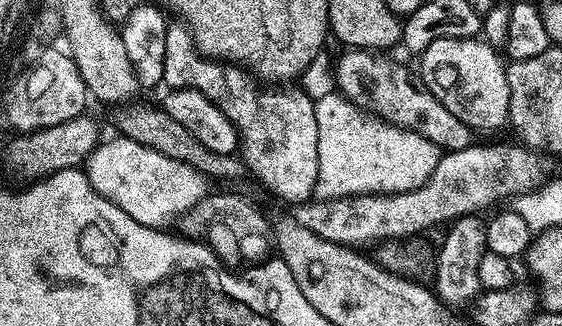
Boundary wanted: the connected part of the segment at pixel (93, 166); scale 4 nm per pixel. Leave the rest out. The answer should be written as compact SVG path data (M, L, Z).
M114 135L111 141L103 140L90 152L90 158L84 162L86 178L92 183L92 187L101 197L116 203L120 211L132 215L136 223L144 223L144 227L169 230L169 225L177 226L190 209L196 207L207 196L208 178L196 171L188 163L180 163L180 159L168 159L168 155L160 155L152 147L144 147L144 143L136 143L132 139L121 135Z

